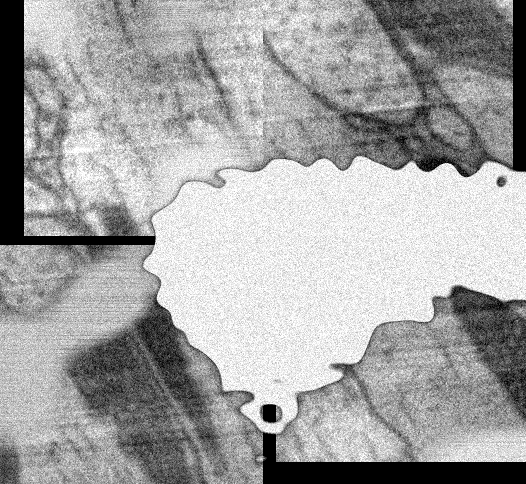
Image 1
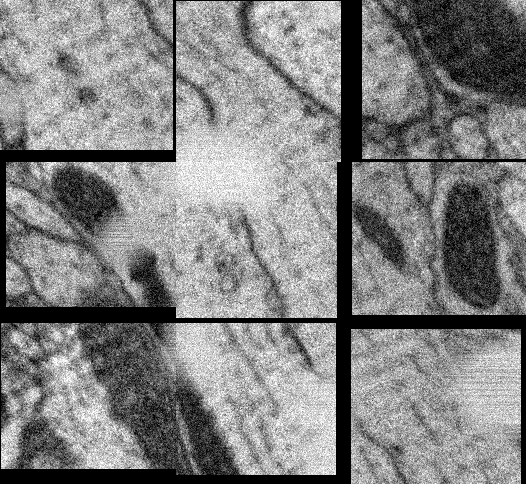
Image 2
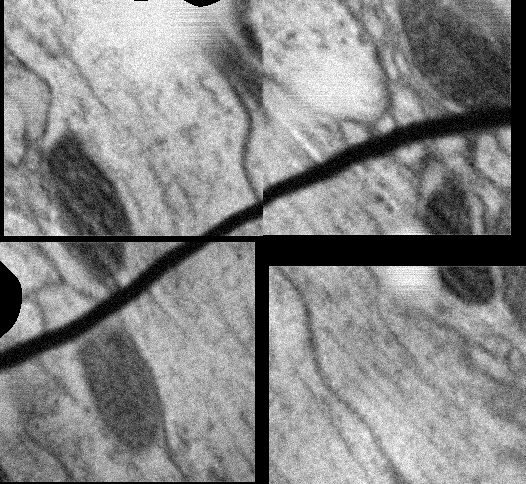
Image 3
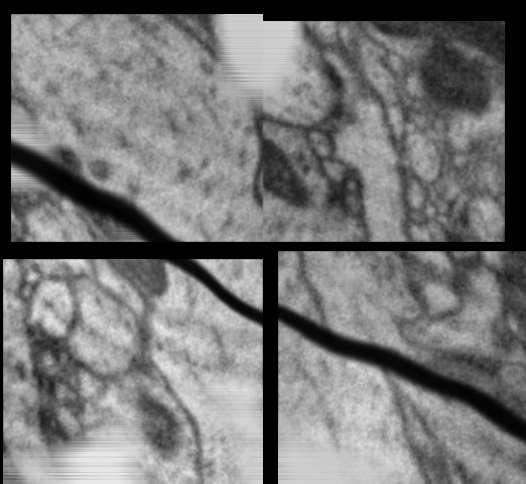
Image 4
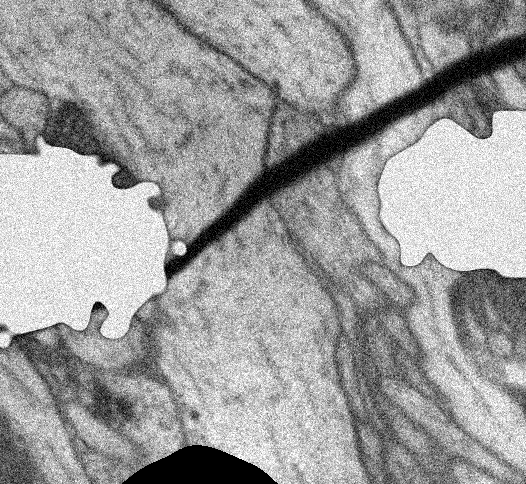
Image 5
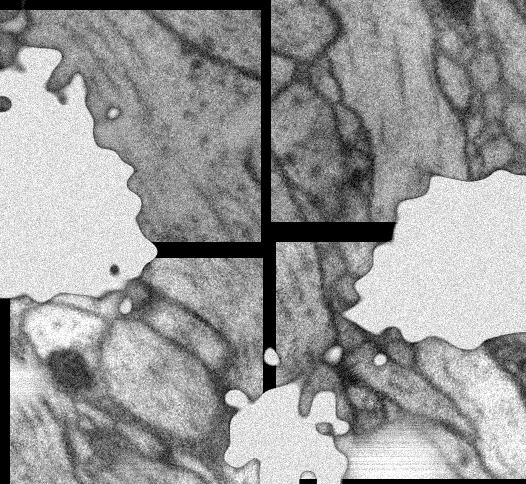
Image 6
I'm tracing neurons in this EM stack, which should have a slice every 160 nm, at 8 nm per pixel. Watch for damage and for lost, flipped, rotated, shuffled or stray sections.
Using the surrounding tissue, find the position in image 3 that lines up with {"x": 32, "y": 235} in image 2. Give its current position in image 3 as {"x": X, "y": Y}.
{"x": 36, "y": 262}

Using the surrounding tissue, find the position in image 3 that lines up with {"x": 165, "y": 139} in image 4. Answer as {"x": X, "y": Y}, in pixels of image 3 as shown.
{"x": 163, "y": 103}

